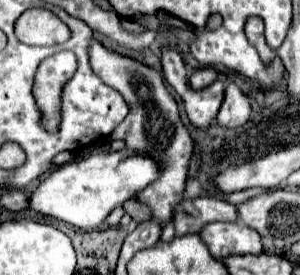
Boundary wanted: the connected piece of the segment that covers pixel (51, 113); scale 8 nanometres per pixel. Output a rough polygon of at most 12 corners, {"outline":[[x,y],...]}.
{"outline":[[70,51],[46,57],[34,79],[42,125],[56,133],[60,95],[77,69]]}

